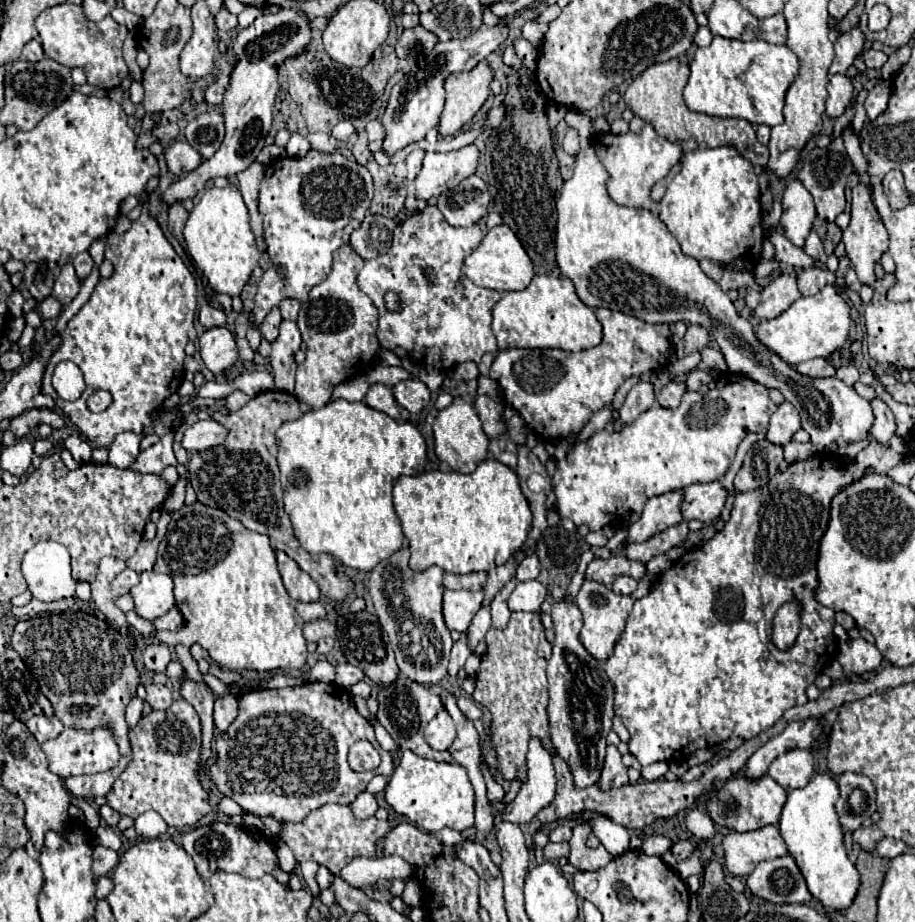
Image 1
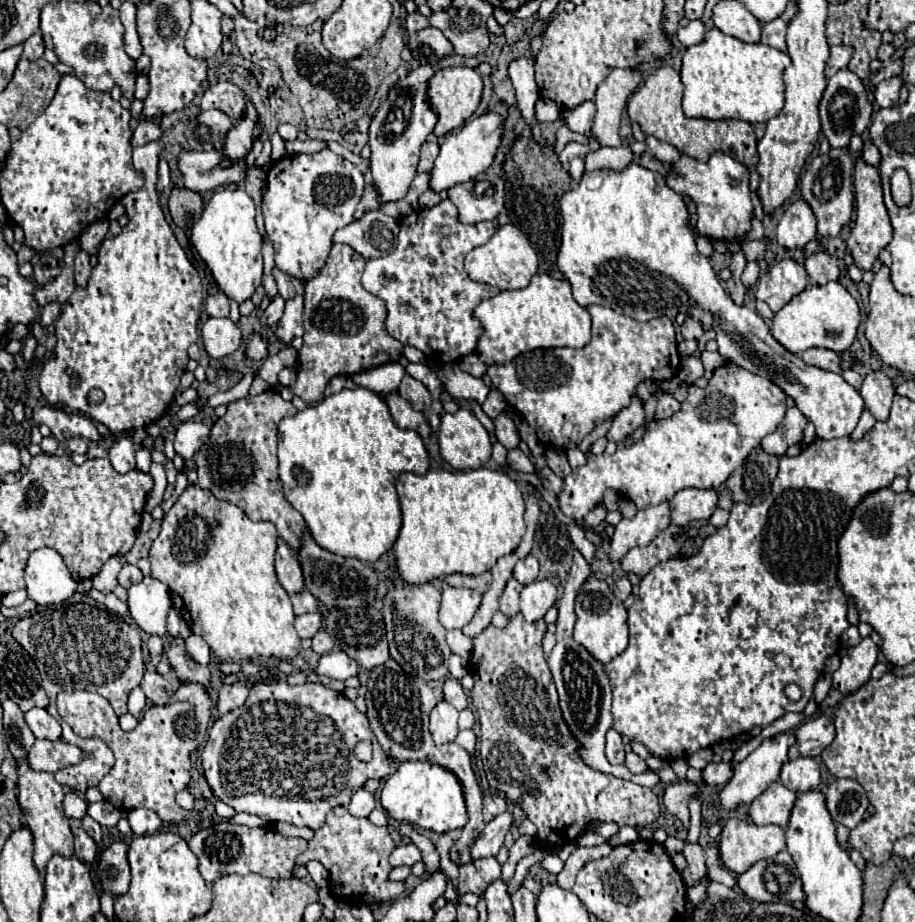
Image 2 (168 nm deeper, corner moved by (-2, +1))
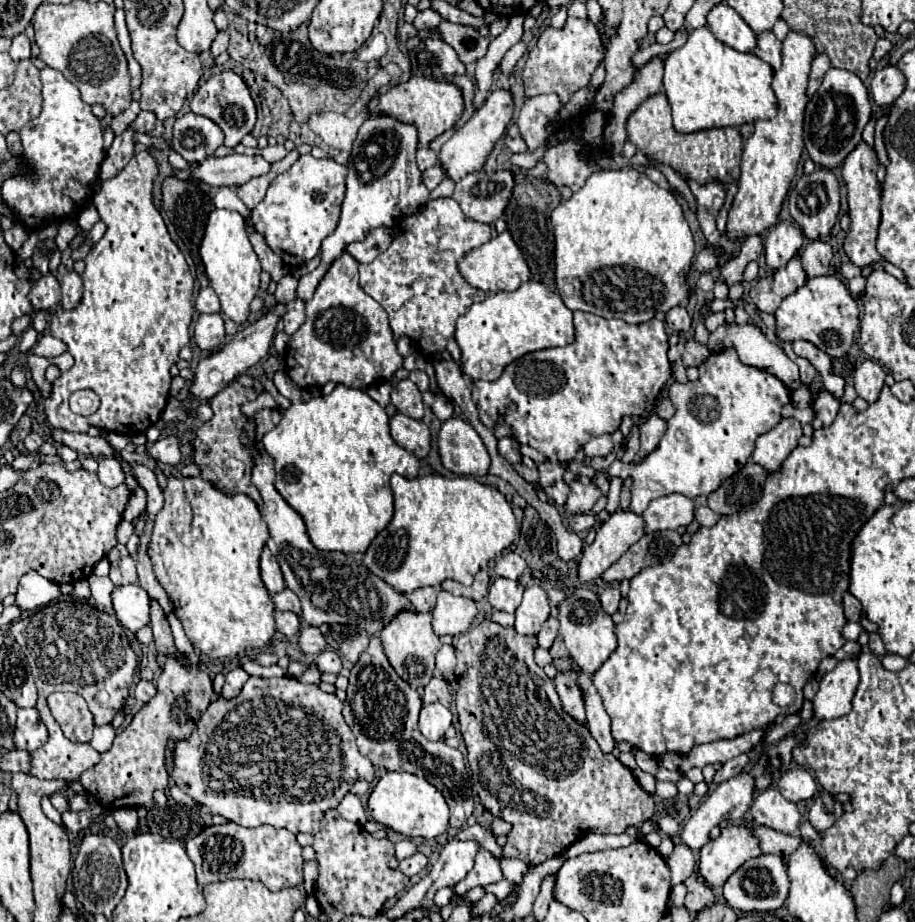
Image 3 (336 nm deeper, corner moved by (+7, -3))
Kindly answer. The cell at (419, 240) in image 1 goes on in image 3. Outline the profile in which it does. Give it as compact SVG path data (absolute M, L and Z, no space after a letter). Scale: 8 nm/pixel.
M437 198L427 202L421 212L399 222L395 238L385 252L369 264L359 264L359 286L385 308L395 340L407 336L429 360L441 356L447 342L455 338L455 320L465 314L471 304L487 296L463 280L457 262L469 250L489 242L489 238L491 230L487 224L465 220L453 198Z

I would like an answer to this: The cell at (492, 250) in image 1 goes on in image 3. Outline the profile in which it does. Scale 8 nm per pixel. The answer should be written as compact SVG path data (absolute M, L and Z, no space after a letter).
M507 230L493 236L487 244L481 244L479 248L473 248L471 252L467 252L463 256L463 260L459 262L459 272L463 274L467 284L471 284L473 288L479 288L487 294L495 294L495 292L503 292L503 290L513 292L523 282L529 280L527 262L525 262L521 250L517 248L517 244L513 242L513 238Z

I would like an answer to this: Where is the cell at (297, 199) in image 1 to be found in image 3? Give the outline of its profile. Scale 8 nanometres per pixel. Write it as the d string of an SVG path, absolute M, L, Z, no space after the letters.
M311 154L299 156L287 172L279 174L269 184L265 198L253 208L251 220L255 230L275 254L287 256L285 260L289 266L301 266L317 256L321 240L337 228L345 196L345 176L347 168L333 158L317 160Z

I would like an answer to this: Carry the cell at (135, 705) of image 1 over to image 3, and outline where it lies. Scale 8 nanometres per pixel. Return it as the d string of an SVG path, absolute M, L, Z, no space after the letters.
M105 724L105 726L95 728L91 746L93 746L97 752L107 752L107 750L111 748L111 744L113 744L115 734L117 734L117 730L115 730L111 724Z

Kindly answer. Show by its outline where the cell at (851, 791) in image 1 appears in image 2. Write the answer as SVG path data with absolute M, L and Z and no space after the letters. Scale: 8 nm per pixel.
M834 780L826 790L826 808L836 824L854 828L864 818L868 798L856 780Z

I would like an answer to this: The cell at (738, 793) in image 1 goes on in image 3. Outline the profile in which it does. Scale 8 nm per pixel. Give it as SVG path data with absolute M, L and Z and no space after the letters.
M765 788L761 790L753 804L751 804L751 816L757 824L773 828L777 832L795 834L799 828L799 810L793 802L785 800L777 788Z

